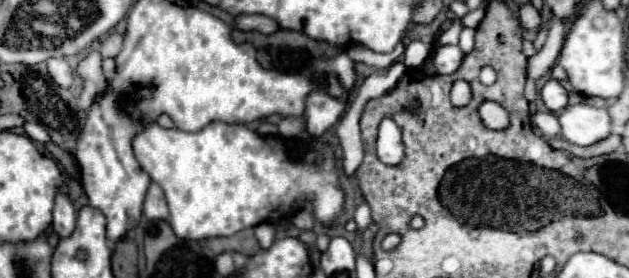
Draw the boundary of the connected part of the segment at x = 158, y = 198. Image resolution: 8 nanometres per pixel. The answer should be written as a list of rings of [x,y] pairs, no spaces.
[[[151,181],[149,191],[147,191],[147,195],[145,195],[143,215],[145,215],[147,219],[167,219],[167,215],[169,215],[165,195],[163,195],[161,187],[159,187],[157,183],[153,183],[153,181]]]

